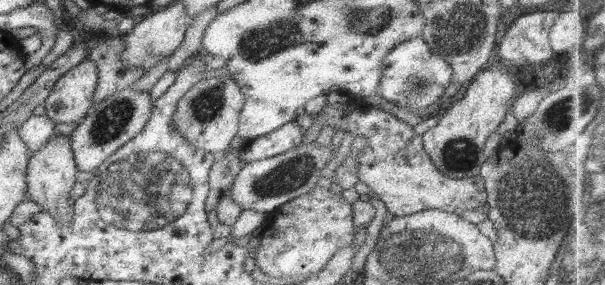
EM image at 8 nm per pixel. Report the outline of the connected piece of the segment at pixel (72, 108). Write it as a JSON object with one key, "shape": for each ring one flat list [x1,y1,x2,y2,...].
{"shape":[[89,59,67,71,44,101,46,115,55,123,72,124,92,110,97,89,97,65]]}

